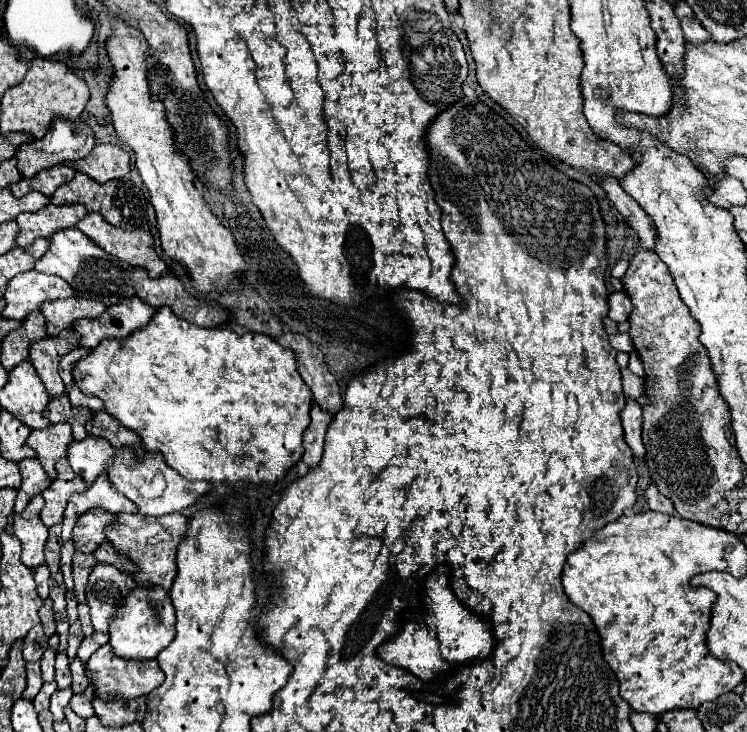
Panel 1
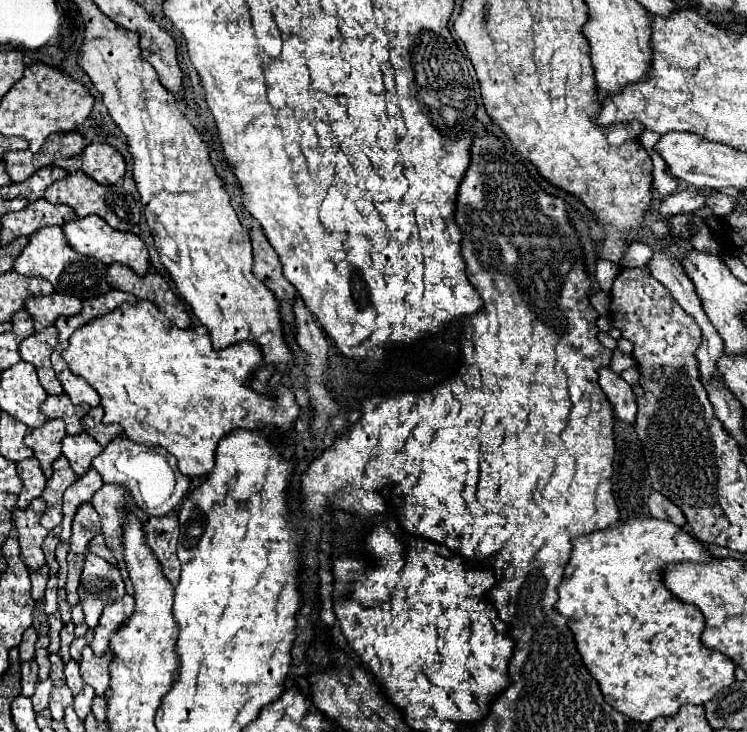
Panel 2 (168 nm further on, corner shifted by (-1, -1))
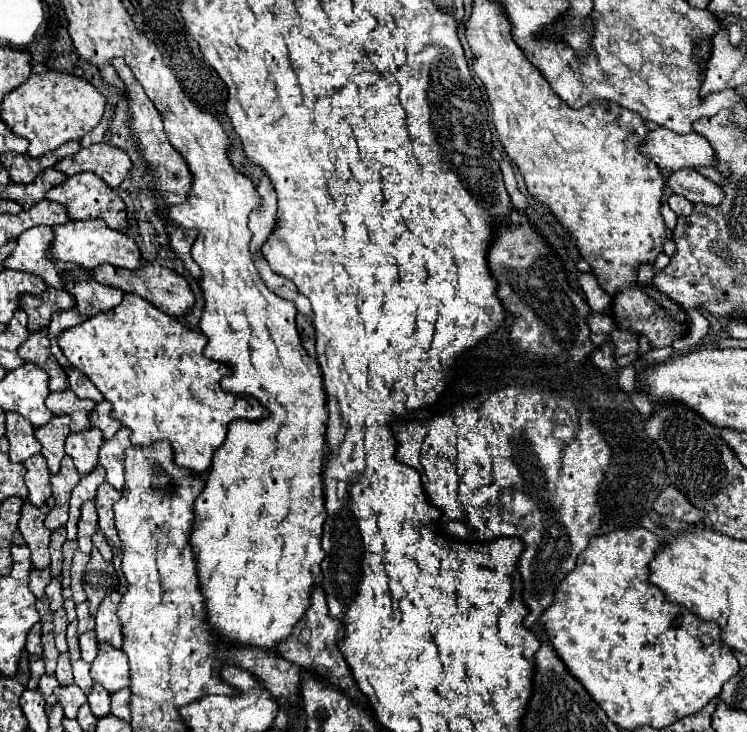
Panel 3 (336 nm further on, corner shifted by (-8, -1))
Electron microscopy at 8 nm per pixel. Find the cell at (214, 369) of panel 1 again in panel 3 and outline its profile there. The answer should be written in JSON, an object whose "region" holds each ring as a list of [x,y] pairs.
{"region":[[[125,293],[115,309],[63,331],[57,343],[71,365],[81,369],[113,405],[111,417],[131,429],[133,445],[169,441],[179,451],[179,467],[195,473],[211,467],[211,457],[223,445],[233,419],[267,415],[261,403],[247,403],[221,389],[219,381],[229,367],[203,355],[207,337],[201,331],[193,331],[135,293]]]}

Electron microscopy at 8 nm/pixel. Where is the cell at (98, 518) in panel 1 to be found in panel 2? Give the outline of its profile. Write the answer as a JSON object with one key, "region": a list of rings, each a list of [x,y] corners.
{"region":[[[84,503],[78,507],[74,523],[72,523],[70,551],[84,553],[96,535],[100,535],[100,517],[90,503]]]}

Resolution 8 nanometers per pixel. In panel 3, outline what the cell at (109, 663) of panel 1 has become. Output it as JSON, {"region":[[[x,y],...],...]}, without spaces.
{"region":[[[99,643],[99,655],[91,665],[91,677],[109,693],[129,687],[129,663],[121,649]]]}

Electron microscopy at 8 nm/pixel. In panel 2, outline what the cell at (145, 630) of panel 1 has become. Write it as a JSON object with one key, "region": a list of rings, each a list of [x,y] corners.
{"region":[[[124,595],[120,601],[114,601],[104,607],[98,627],[94,629],[94,639],[90,647],[96,655],[104,655],[110,649],[110,637],[112,633],[134,613],[134,597]]]}

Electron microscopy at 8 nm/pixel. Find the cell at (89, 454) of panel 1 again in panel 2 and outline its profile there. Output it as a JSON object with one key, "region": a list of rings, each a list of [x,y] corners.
{"region":[[[66,435],[62,439],[62,455],[68,457],[74,473],[82,477],[88,469],[92,469],[92,459],[102,453],[102,447],[88,435]]]}

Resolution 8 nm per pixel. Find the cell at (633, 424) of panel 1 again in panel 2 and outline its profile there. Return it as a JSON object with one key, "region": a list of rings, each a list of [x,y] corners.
{"region":[[[610,367],[600,369],[600,387],[606,393],[608,401],[614,405],[614,415],[616,419],[634,425],[636,419],[636,395],[632,391],[632,387],[622,381],[620,375],[616,375]]]}

